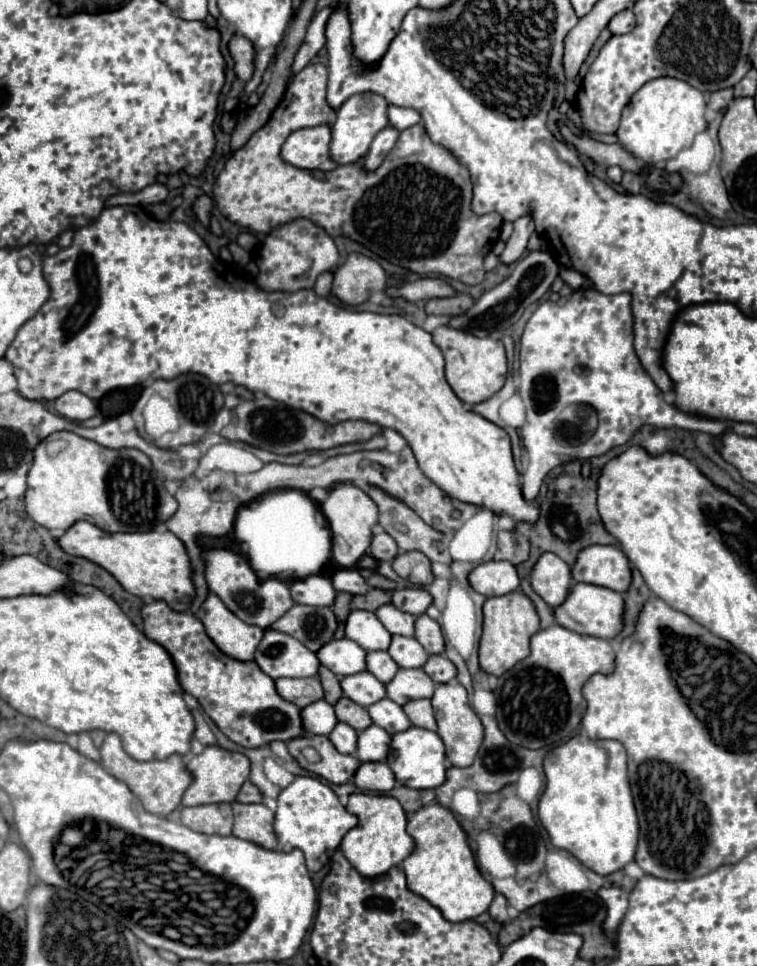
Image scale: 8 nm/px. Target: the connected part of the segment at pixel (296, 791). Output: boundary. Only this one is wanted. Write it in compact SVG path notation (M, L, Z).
M295 776L295 780L277 796L273 826L275 826L275 834L281 844L281 850L299 848L305 854L309 872L317 872L329 862L329 858L341 844L343 836L353 826L357 826L357 816L349 814L341 806L337 794L321 780L311 776Z

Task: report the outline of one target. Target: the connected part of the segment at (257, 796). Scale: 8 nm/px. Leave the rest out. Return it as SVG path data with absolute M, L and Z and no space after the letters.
M245 782L243 786L241 786L241 790L239 790L239 794L237 794L237 802L261 802L261 792L259 792L259 788L257 786L253 786L251 782Z

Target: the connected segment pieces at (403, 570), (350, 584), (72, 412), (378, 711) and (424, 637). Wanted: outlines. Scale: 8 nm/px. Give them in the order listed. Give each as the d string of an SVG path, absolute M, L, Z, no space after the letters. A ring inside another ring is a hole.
M405 552L405 554L399 554L395 560L393 560L393 570L417 584L417 586L429 586L433 582L433 572L431 572L431 560L421 554L421 552Z
M341 568L333 574L333 586L339 592L349 592L349 594L367 594L371 588L365 582L365 578L355 570L355 568Z
M71 390L71 392L65 392L61 398L57 398L53 402L55 410L67 418L67 420L75 420L75 422L81 422L81 420L87 420L87 418L93 418L97 408L93 404L91 398L87 398L85 394L77 392L77 390Z
M389 698L375 702L367 710L369 710L369 716L373 718L373 722L377 726L381 726L383 730L387 730L389 734L399 734L399 732L411 728L411 722L409 722L407 714L403 712L403 708Z
M427 614L417 616L415 620L415 638L429 654L443 654L445 652L445 640L441 634L441 628L435 620L431 620Z

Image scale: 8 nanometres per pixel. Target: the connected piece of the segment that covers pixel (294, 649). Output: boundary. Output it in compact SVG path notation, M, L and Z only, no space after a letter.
M277 630L265 632L255 652L255 662L273 680L283 676L291 676L291 678L317 676L321 664L317 654L311 652L305 644Z

